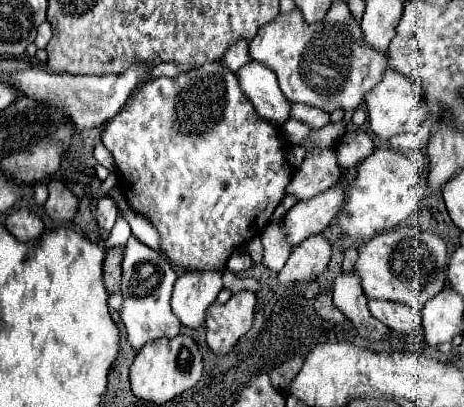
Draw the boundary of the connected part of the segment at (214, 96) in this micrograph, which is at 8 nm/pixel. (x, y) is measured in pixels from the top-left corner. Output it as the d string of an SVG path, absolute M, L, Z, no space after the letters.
M220 61L206 63L178 77L158 77L140 85L126 107L104 129L102 143L116 159L120 187L128 203L160 231L166 257L186 269L222 271L236 247L262 235L294 175L286 159L290 143L282 129L256 115L254 105L246 101L238 85L236 73Z

